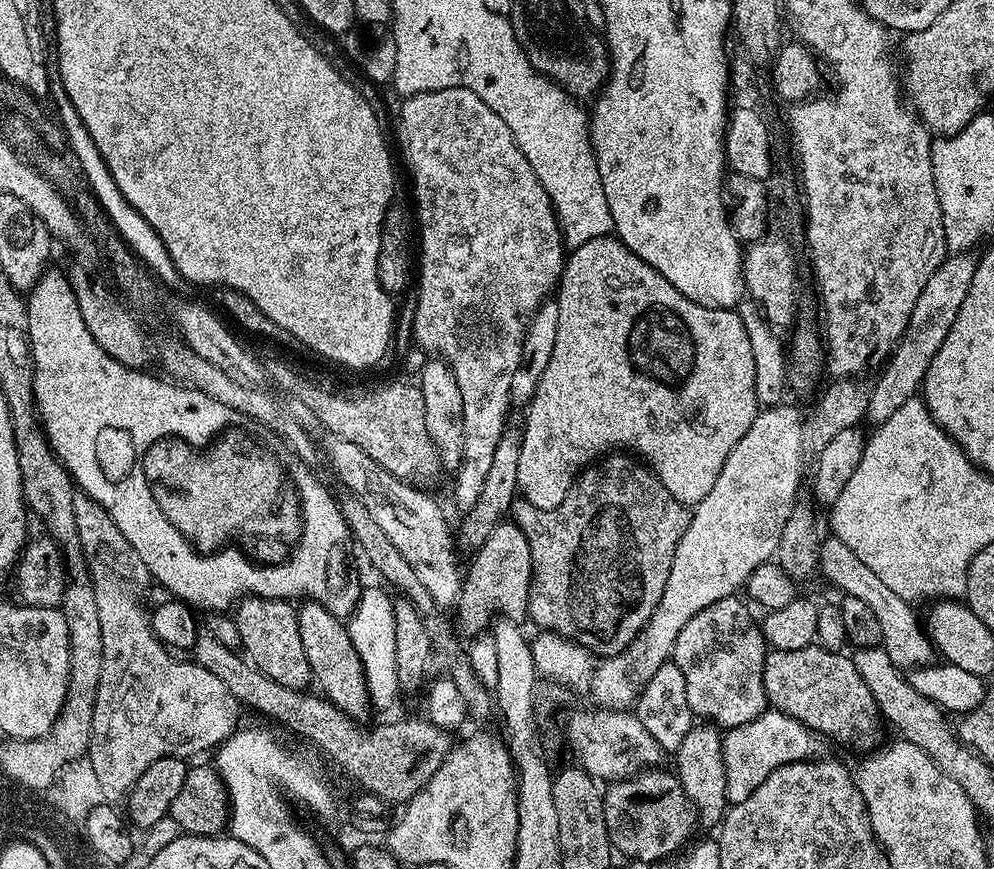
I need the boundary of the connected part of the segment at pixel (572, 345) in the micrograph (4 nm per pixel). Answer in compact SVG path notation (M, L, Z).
M612 234L590 238L590 242L582 242L582 246L573 248L567 253L564 262L564 273L560 276L558 291L555 293L554 299L558 306L558 334L554 341L554 350L550 354L550 362L546 365L546 371L542 373L542 382L538 382L538 390L534 394L534 398L528 403L526 409L528 417L524 420L524 426L522 425L523 436L521 438L521 454L519 455L517 470L519 495L526 502L530 502L530 506L538 506L538 510L554 510L554 506L558 506L558 502L562 502L562 498L566 498L566 494L572 488L572 484L576 481L577 476L589 464L593 463L597 458L603 457L609 450L627 450L629 453L639 457L647 467L652 469L652 473L662 482L662 486L666 486L666 490L670 490L670 494L674 494L674 498L678 498L678 502L689 506L700 504L702 498L706 498L706 494L710 494L710 489L713 488L714 482L718 482L718 474L722 470L726 458L730 458L730 450L734 450L734 446L738 446L738 442L742 442L742 434L746 434L746 430L750 430L750 426L754 422L758 411L758 401L755 392L754 355L750 348L750 334L747 333L748 324L745 317L743 315L740 317L739 311L730 308L707 308L690 298L686 298L686 294L682 294L673 284L666 282L666 278L662 278L662 274L658 274L658 270L654 270L654 266L642 262L642 258L638 258L638 254L634 254L619 238Z

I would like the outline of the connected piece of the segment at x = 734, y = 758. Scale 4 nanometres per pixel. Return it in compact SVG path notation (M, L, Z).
M766 710L754 722L746 722L737 728L729 728L723 733L724 765L726 766L726 794L729 805L746 802L766 778L778 766L786 766L799 760L815 760L823 757L825 737L810 730L802 722L787 716L785 712Z

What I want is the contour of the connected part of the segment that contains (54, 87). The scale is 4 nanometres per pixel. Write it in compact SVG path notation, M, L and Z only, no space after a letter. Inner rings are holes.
M49 67L48 90L50 101L52 100L57 114L60 115L61 121L59 120L59 123L66 133L68 147L72 149L72 153L74 153L76 160L80 163L82 176L88 179L88 184L92 187L90 188L91 195L95 196L97 203L100 204L103 215L107 219L108 216L112 219L113 226L111 227L114 232L125 241L130 249L138 249L140 228L142 229L142 221L138 210L134 210L134 206L130 206L130 202L126 202L126 198L122 198L122 190L118 190L118 182L114 182L114 178L110 178L110 170L106 166L106 162L102 162L102 154L98 154L98 146L94 146L94 138L90 138L90 130L86 130L82 118L78 118L78 110L74 110L74 106L66 94L66 86L62 82L62 74L59 67Z

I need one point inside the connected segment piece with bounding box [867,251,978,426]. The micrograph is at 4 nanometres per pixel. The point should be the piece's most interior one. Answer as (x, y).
(938, 305)

